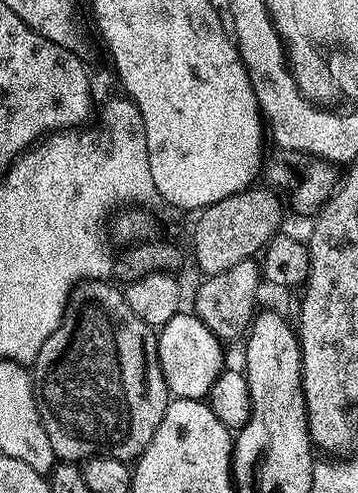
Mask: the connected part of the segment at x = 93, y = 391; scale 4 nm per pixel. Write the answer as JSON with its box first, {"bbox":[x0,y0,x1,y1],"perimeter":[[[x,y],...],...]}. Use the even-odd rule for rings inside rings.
{"bbox":[30,279,170,464],"perimeter":[[[81,279],[73,287],[64,310],[64,316],[60,318],[58,329],[54,329],[54,333],[50,333],[50,337],[46,337],[46,345],[42,345],[42,349],[38,349],[36,362],[30,367],[32,391],[36,394],[36,414],[40,416],[42,425],[46,429],[46,437],[50,437],[50,449],[54,449],[57,460],[65,463],[79,464],[90,458],[91,455],[105,455],[131,464],[139,459],[140,454],[146,449],[146,445],[150,445],[150,437],[154,437],[154,429],[158,429],[170,402],[170,392],[162,377],[162,369],[156,352],[157,332],[146,321],[142,321],[142,317],[133,313],[130,305],[126,305],[123,290],[119,286],[111,287],[110,284],[111,282],[102,279]]]}

